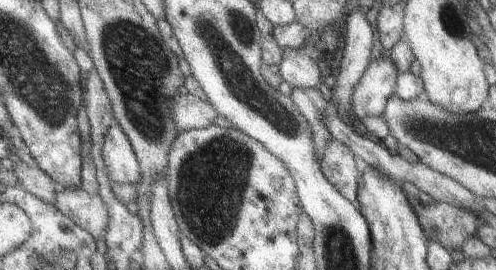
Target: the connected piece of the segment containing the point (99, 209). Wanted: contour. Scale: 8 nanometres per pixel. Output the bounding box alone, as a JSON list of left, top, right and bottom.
[55,187,110,239]

